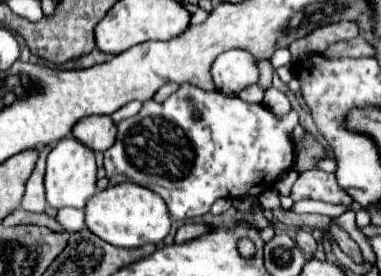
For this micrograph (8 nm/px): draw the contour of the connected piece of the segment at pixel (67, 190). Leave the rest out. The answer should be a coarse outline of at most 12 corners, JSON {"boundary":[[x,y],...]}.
{"boundary":[[66,137],[46,161],[46,199],[84,209],[98,191],[94,151]]}

